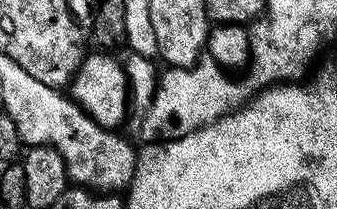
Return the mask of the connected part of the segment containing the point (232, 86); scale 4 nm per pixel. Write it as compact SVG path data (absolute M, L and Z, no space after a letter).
M206 57L201 61L193 63L190 67L172 67L167 66L165 68L166 72L159 74L156 79L156 90L153 92L152 98L149 100L148 106L150 108L146 111L146 116L142 119L142 135L143 140L147 144L149 143L170 143L174 139L184 139L193 136L194 132L200 127L206 127L210 123L215 123L216 120L221 119L223 115L231 114L238 110L239 107L243 106L244 98L242 99L242 94L245 93L246 87L242 83L237 83L234 79L229 79L227 72L221 67L219 63L215 63L213 59Z

